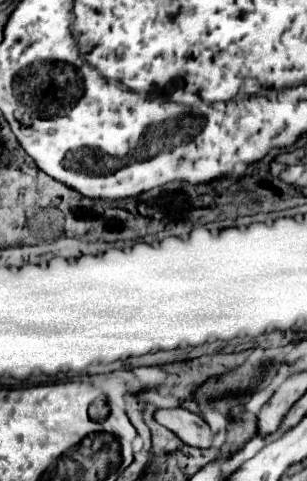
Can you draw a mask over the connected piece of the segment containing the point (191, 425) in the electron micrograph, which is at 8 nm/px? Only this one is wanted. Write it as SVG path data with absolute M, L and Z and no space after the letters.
M160 409L156 411L156 419L170 431L174 431L178 437L182 437L182 441L198 449L212 447L212 441L216 437L212 429L208 433L208 423L188 409Z

